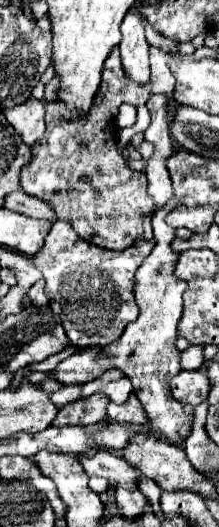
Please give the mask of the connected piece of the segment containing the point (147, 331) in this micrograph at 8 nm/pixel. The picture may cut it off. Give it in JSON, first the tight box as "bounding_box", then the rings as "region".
{"bounding_box":[104,195,194,447],"region":[[[174,195],[160,211],[152,215],[156,247],[144,259],[142,267],[136,271],[136,287],[134,287],[134,299],[136,305],[140,307],[140,315],[134,323],[128,323],[124,335],[116,343],[104,347],[104,351],[116,357],[114,361],[116,367],[124,371],[126,377],[132,381],[134,393],[148,413],[148,427],[156,431],[162,439],[182,447],[184,437],[178,433],[178,427],[184,423],[194,423],[194,415],[188,415],[182,403],[178,399],[172,399],[172,393],[168,391],[168,379],[172,379],[172,375],[178,375],[182,371],[176,339],[178,339],[178,321],[182,315],[182,293],[186,291],[188,285],[182,279],[176,279],[174,275],[178,251],[172,251],[172,239],[176,239],[176,229],[166,223],[166,217],[172,211],[172,207],[176,207],[176,203],[178,199]]]}

